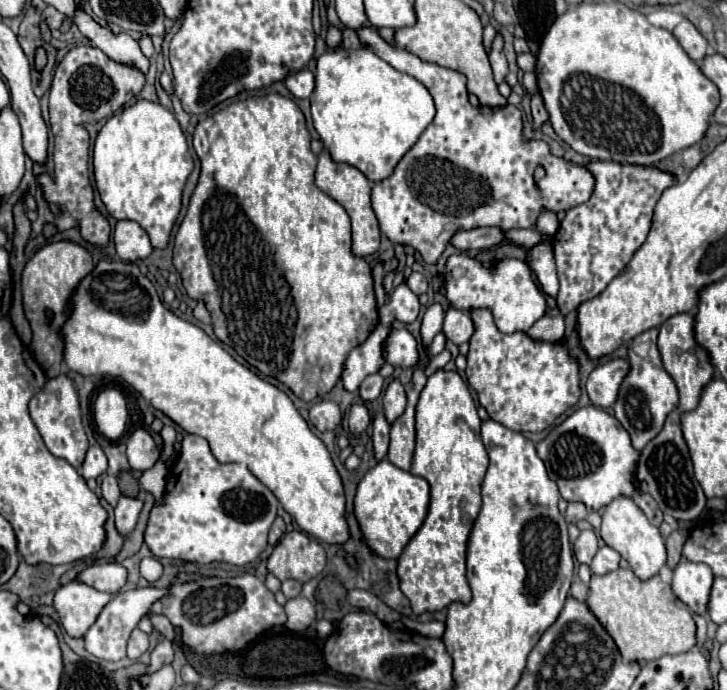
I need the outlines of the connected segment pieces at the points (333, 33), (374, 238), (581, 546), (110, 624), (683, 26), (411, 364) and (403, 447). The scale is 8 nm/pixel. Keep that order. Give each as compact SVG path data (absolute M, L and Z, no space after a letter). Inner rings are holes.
M329 26L325 42L327 42L327 48L331 48L331 50L341 48L341 44L343 44L343 32L337 26Z
M325 148L319 154L319 164L317 164L317 172L315 172L315 184L329 194L333 200L337 200L349 214L351 218L351 228L353 228L353 254L357 256L369 256L373 252L377 252L379 242L381 242L381 232L379 232L379 222L375 218L375 212L371 208L371 184L369 180L353 166L343 164L343 162L335 162L329 154L329 150Z
M583 530L579 534L579 538L573 542L573 554L575 554L575 558L579 562L585 562L585 564L589 564L593 560L597 548L599 548L599 542L597 542L597 536L595 536L593 530Z
M173 584L167 586L145 586L145 588L133 588L127 592L119 592L113 596L113 600L103 608L103 612L99 614L97 622L91 626L84 636L85 648L91 654L95 654L97 658L105 658L111 662L117 662L121 658L127 656L127 640L131 636L131 632L137 628L137 622L149 612L149 608L161 600L163 596L169 594L169 588Z
M681 20L675 28L673 28L675 38L679 40L679 44L683 46L683 50L695 60L701 62L705 58L705 50L707 50L707 40L701 36L701 32L689 22L689 20Z
M393 328L385 346L385 360L397 368L415 368L419 362L419 348L413 334L405 328Z
M415 370L413 374L413 390L407 392L407 408L401 418L397 418L391 426L391 444L389 444L389 462L393 462L401 470L411 468L413 450L415 450L415 406L419 402L421 390L426 385L424 370Z

